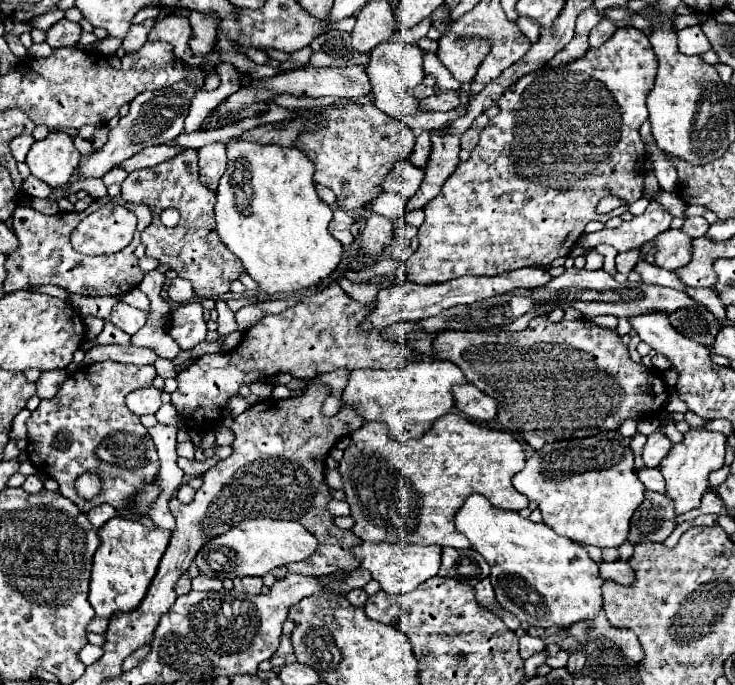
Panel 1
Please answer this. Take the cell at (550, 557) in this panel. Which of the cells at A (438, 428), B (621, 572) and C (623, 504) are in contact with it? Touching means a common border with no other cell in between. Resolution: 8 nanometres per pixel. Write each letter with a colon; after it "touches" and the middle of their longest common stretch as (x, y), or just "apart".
A: touches (490, 505)
B: touches (599, 572)
C: touches (562, 535)

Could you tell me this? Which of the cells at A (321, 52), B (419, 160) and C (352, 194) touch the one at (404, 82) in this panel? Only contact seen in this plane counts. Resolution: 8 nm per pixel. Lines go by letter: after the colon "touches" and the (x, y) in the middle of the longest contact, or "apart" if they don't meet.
A: touches (368, 60)
B: touches (422, 132)
C: touches (395, 118)

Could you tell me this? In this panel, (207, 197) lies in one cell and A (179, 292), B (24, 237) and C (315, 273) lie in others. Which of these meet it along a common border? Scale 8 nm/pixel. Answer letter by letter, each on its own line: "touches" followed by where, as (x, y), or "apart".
A: touches (190, 283)
B: touches (152, 216)
C: touches (220, 238)

